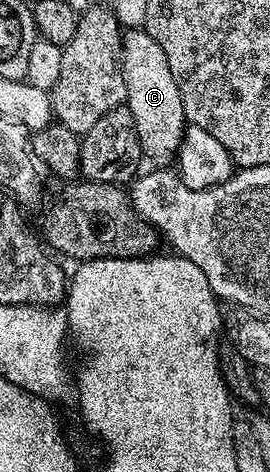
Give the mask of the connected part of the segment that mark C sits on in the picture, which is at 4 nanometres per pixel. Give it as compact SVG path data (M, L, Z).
M142 27L132 32L124 31L122 37L121 63L123 81L127 83L125 106L132 112L142 155L147 160L174 161L188 123L185 106L181 106L181 90L177 90L173 70L169 70L169 62L165 58L165 50L161 50L161 46L157 46L157 42Z

